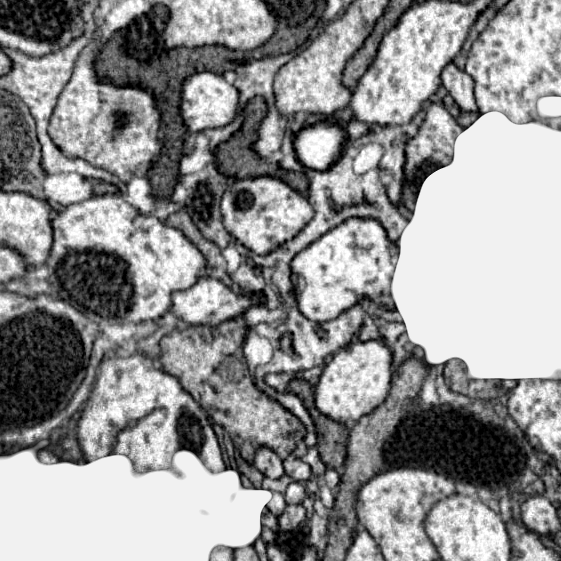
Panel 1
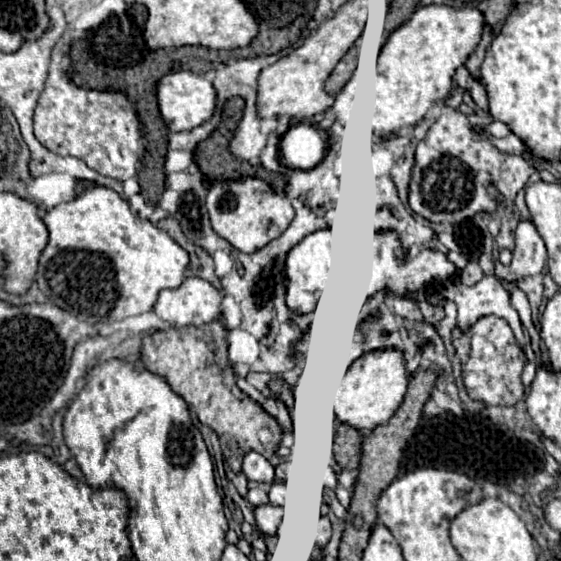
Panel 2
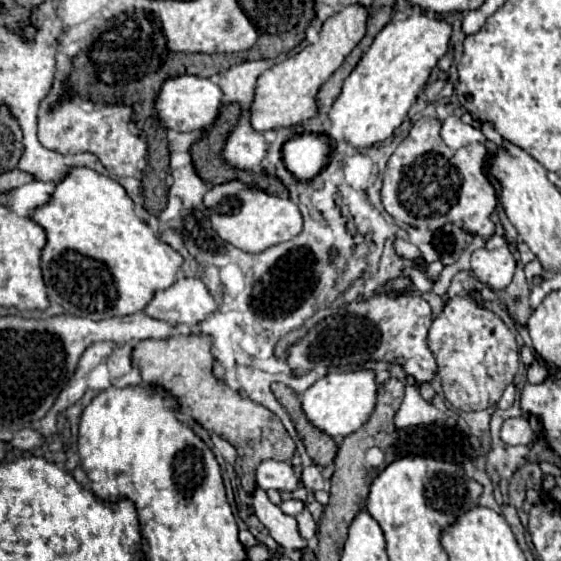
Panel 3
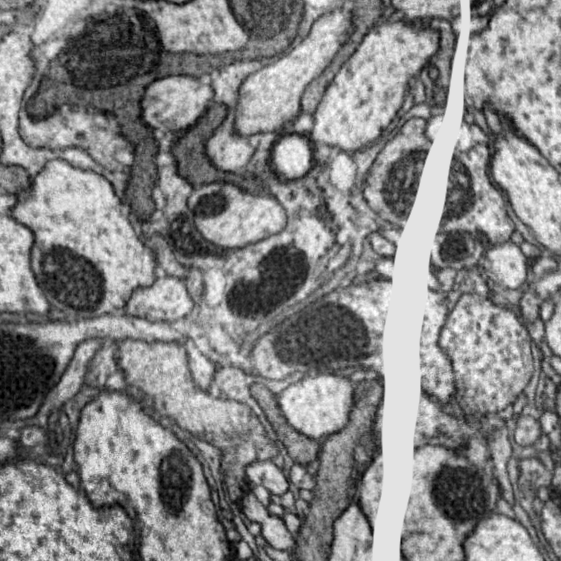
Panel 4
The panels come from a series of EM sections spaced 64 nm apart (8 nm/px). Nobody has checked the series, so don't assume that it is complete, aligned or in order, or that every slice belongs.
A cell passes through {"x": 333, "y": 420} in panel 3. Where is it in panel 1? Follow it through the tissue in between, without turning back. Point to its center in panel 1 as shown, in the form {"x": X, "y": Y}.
{"x": 358, "y": 379}

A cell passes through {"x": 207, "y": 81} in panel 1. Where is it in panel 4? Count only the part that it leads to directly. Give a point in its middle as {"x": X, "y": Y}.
{"x": 175, "y": 103}

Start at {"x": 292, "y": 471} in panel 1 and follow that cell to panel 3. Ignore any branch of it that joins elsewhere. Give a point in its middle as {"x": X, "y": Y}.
{"x": 311, "y": 476}

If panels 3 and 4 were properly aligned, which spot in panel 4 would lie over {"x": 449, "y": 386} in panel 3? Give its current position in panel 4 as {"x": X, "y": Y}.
{"x": 464, "y": 388}

